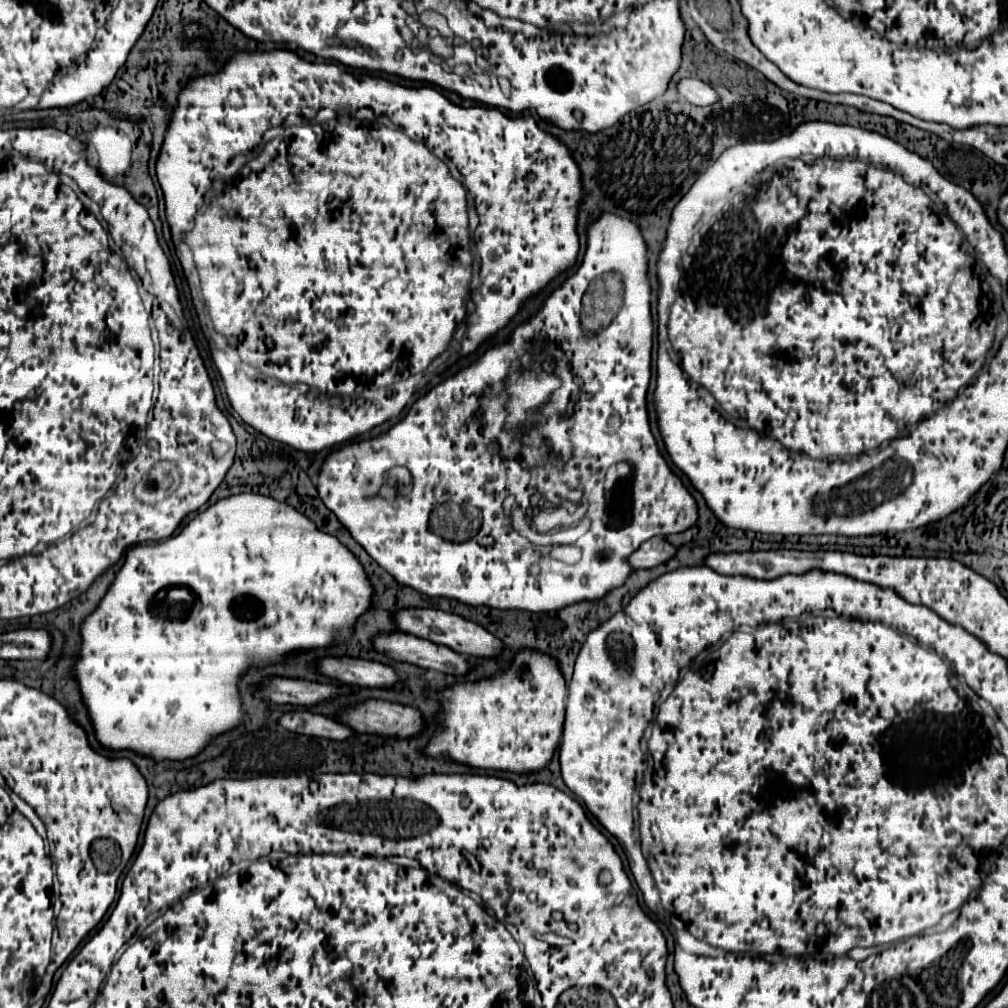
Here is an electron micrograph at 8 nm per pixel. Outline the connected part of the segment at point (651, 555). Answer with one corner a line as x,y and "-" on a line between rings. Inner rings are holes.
655,536
649,542
645,542
637,552
629,556
629,562
633,568
653,568
669,558
673,558
677,552
675,546
671,546
663,536

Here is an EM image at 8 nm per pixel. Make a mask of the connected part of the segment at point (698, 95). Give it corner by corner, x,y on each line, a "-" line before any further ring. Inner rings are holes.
697,78
681,80
679,92
683,98
687,98
695,106
711,106
711,104
719,102
719,94
709,84
705,84
703,80
697,80

